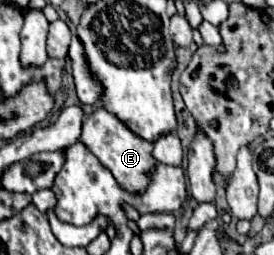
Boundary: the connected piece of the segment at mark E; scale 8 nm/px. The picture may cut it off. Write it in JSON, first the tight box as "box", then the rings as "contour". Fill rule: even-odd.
{"box":[79,107,155,191],"contour":[[[105,107],[95,109],[91,115],[83,119],[83,135],[79,139],[117,179],[117,183],[127,191],[143,191],[149,183],[147,173],[155,167],[153,159],[153,143],[131,133],[115,115],[111,115]]]}

